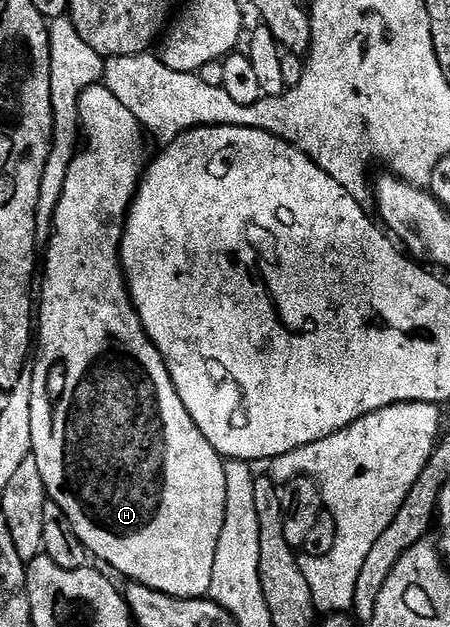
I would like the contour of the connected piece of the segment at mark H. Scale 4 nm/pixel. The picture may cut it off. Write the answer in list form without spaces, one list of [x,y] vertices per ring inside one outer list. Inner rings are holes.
[[[98,83],[87,87],[87,91],[83,91],[79,99],[79,119],[81,120],[79,126],[80,136],[83,138],[83,144],[80,146],[79,152],[73,158],[71,167],[67,171],[67,183],[63,183],[63,195],[57,204],[57,210],[53,216],[53,234],[49,236],[47,248],[43,253],[43,273],[45,269],[45,282],[40,282],[39,285],[39,344],[35,349],[35,360],[31,365],[31,380],[28,382],[29,386],[29,422],[31,423],[31,443],[33,458],[35,463],[39,463],[39,475],[43,475],[43,483],[45,484],[45,491],[48,500],[54,501],[57,506],[63,511],[63,515],[71,523],[71,527],[75,531],[75,535],[79,535],[79,539],[83,543],[83,547],[90,554],[93,553],[101,561],[106,561],[111,568],[117,573],[122,573],[123,576],[129,577],[130,582],[138,585],[146,585],[160,593],[166,593],[172,597],[205,597],[211,587],[211,571],[215,571],[215,551],[219,547],[219,535],[223,531],[223,519],[225,518],[225,508],[227,507],[227,475],[225,474],[225,461],[221,454],[215,451],[215,447],[211,447],[209,440],[203,436],[199,431],[199,427],[195,423],[195,419],[191,419],[191,415],[187,411],[187,407],[183,403],[183,399],[177,390],[177,383],[171,379],[169,374],[169,366],[166,365],[161,351],[155,347],[152,336],[145,331],[145,322],[137,313],[135,303],[129,298],[129,286],[127,284],[126,270],[121,268],[121,258],[119,256],[121,251],[121,234],[123,232],[123,222],[129,216],[129,207],[134,204],[137,196],[137,186],[143,180],[143,174],[147,168],[147,157],[145,161],[145,141],[147,142],[146,134],[143,132],[141,124],[135,119],[135,115],[131,115],[131,111],[127,111],[127,107],[123,107],[123,103],[119,103],[119,99],[115,99],[115,95],[111,95],[111,91],[104,83]]]

